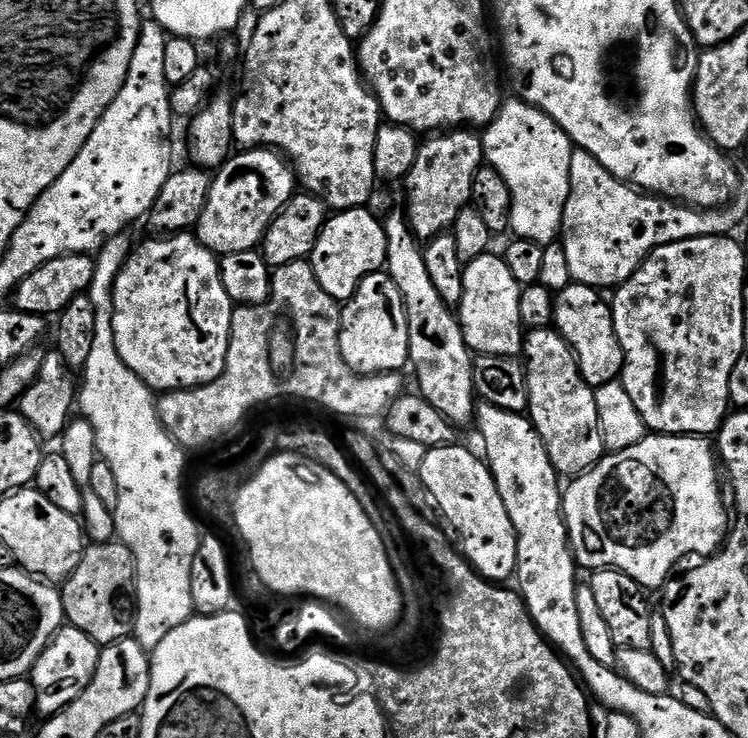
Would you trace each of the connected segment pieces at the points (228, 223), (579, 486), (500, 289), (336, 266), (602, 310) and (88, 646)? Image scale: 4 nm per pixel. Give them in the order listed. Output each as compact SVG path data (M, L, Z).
M271 148L237 151L212 176L206 210L202 210L194 235L217 257L259 249L272 219L292 201L297 188L295 171L279 151Z
M648 434L642 442L630 446L621 452L608 452L598 461L589 472L583 472L581 476L575 477L572 484L563 489L564 494L564 521L568 527L568 544L577 565L581 569L599 570L601 568L617 568L620 572L626 573L630 578L639 582L640 587L645 590L663 589L673 575L672 567L679 560L687 556L700 556L696 558L707 558L715 556L724 547L725 539L730 531L730 512L724 509L724 496L720 493L720 476L718 471L718 456L714 451L714 444L711 439L703 436L662 436L659 434Z
M492 255L474 258L464 268L462 302L458 305L460 329L473 353L516 358L524 351L526 335L518 314L522 285L514 278L514 274L510 274L510 266L506 266L503 255Z
M367 207L347 208L345 212L329 215L310 257L322 290L338 302L347 302L367 276L381 271L388 262L388 243L381 217L368 211Z
M575 282L568 284L554 296L554 327L572 347L582 378L593 390L617 383L624 371L624 351L614 330L612 309L609 301L600 296L603 295L597 289Z
M71 626L57 630L30 673L30 683L36 691L41 717L47 718L70 706L70 702L74 702L74 698L78 698L78 694L90 686L90 678L94 678L94 670L98 670L100 650L101 645L96 644L90 634L82 634L82 630Z

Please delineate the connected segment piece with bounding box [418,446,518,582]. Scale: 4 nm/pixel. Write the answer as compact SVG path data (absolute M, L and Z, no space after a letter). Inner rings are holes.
M460 447L428 449L418 479L448 519L447 527L460 535L458 548L464 559L489 582L511 581L516 574L518 542L510 514L506 514L506 506L502 506L502 494L498 494L498 486L487 463L477 453L476 457L470 449Z

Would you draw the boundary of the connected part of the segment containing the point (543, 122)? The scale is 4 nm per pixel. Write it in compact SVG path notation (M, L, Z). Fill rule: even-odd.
M505 99L501 103L498 115L493 118L491 124L483 129L484 159L487 167L498 170L498 174L502 174L502 182L506 182L510 192L512 199L511 231L519 239L547 246L553 243L562 232L566 198L570 194L570 158L574 145L571 138L556 125L554 118L530 106L525 100L511 99Z

